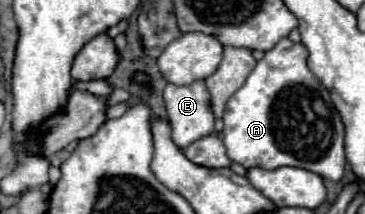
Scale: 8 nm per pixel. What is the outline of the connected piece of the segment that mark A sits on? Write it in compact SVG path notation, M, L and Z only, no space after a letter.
M289 38L279 40L265 56L257 62L255 70L249 74L245 84L229 98L223 116L223 142L227 148L227 156L245 166L245 168L279 168L279 166L297 166L311 170L327 180L341 180L345 168L345 128L337 108L331 102L327 88L313 76L307 66L307 48L299 42L291 42Z

